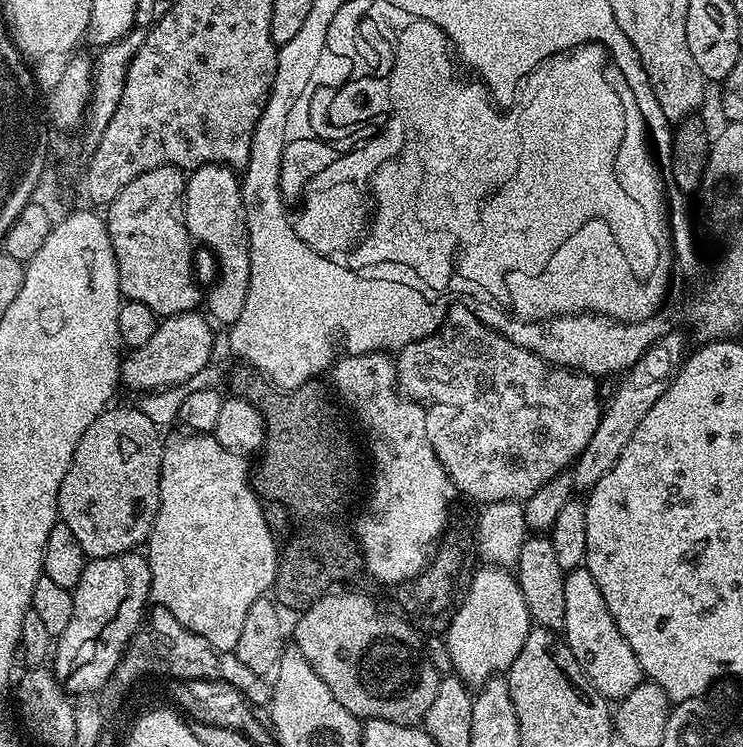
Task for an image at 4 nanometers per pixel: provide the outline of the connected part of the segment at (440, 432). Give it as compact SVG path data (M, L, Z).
M467 303L465 305L450 305L448 313L447 310L443 313L440 328L428 337L422 338L420 341L410 342L401 348L395 361L396 382L401 393L407 396L409 400L423 402L425 405L433 404L432 412L430 408L430 416L434 421L434 431L431 433L431 438L432 449L438 462L442 462L446 474L456 486L457 493L464 495L465 492L470 499L480 500L481 505L502 502L503 500L515 500L517 502L528 500L530 494L534 494L534 490L538 490L538 486L546 486L546 482L550 482L550 478L554 478L559 472L571 469L582 454L582 450L586 450L586 442L590 442L594 429L597 428L600 421L602 398L600 400L596 394L597 381L593 377L585 376L583 372L555 367L535 356L530 350L522 350L522 346L514 346L514 342L510 342L502 334L490 330L490 326L482 326L482 322L478 322L478 318Z

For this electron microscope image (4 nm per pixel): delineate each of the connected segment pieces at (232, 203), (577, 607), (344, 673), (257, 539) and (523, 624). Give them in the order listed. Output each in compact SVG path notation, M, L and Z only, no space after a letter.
M207 164L191 169L184 182L184 224L197 245L205 244L216 255L216 264L220 267L216 285L206 292L206 312L217 325L231 326L238 322L250 290L250 242L240 181L241 177L228 165Z
M583 566L567 573L564 578L566 590L566 618L562 635L570 646L578 666L586 674L586 678L609 702L619 702L626 698L639 686L645 683L646 677L638 658L634 658L634 650L630 650L630 642L622 638L622 630L614 622L610 614L610 606L606 606L606 598L602 598L602 590L598 590L598 582L594 582L594 574Z
M356 596L337 597L317 604L303 622L294 624L295 651L330 686L330 694L350 710L350 714L365 721L385 720L395 724L416 726L423 721L430 702L440 693L441 673L437 672L428 659L425 641L421 633L405 617L398 620L379 613L368 600Z
M188 430L185 433L185 436L172 436L164 440L162 470L160 471L160 509L146 545L146 555L150 566L150 600L153 605L161 604L181 624L181 629L206 638L206 642L217 652L235 652L250 606L254 606L254 602L258 602L263 593L276 583L280 566L278 540L260 505L261 498L256 495L253 481L250 479L250 464L248 468L247 462L244 461L247 459L239 452L231 452L223 448L216 441L215 435L195 430Z
M480 566L471 573L464 599L446 633L452 672L469 686L485 684L491 676L507 673L533 627L515 575L507 568Z

